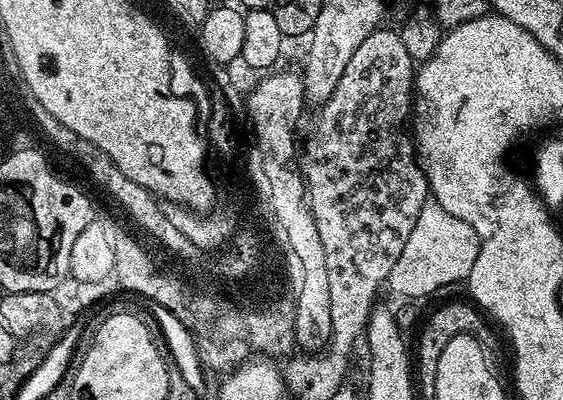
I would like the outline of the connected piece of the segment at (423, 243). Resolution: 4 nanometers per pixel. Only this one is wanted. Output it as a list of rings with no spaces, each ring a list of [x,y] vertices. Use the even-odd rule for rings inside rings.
[[[436,201],[426,202],[424,209],[419,213],[419,221],[415,221],[415,229],[411,229],[411,237],[407,237],[407,245],[403,245],[403,253],[389,274],[388,290],[393,290],[395,294],[405,301],[421,301],[424,295],[433,295],[436,291],[441,291],[444,287],[449,287],[452,283],[468,280],[471,269],[475,265],[475,257],[479,257],[480,241],[477,240],[475,229],[467,225],[459,217],[447,213]]]

